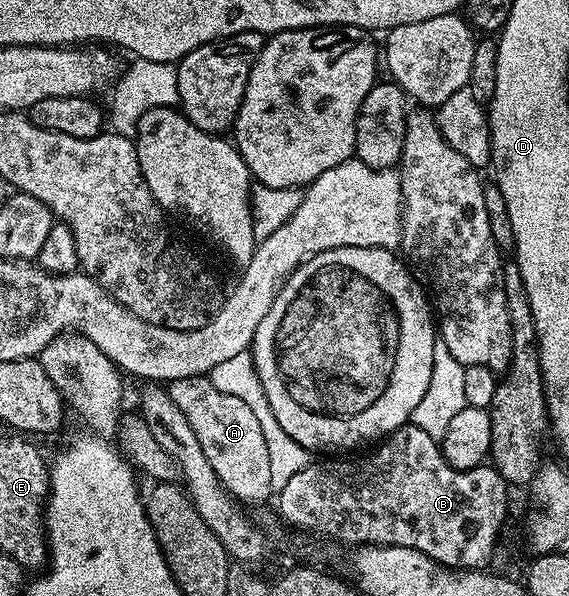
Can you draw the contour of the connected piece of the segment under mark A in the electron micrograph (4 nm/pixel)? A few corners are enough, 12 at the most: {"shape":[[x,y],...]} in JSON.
{"shape":[[210,375],[166,390],[239,502],[272,499],[253,410]]}

